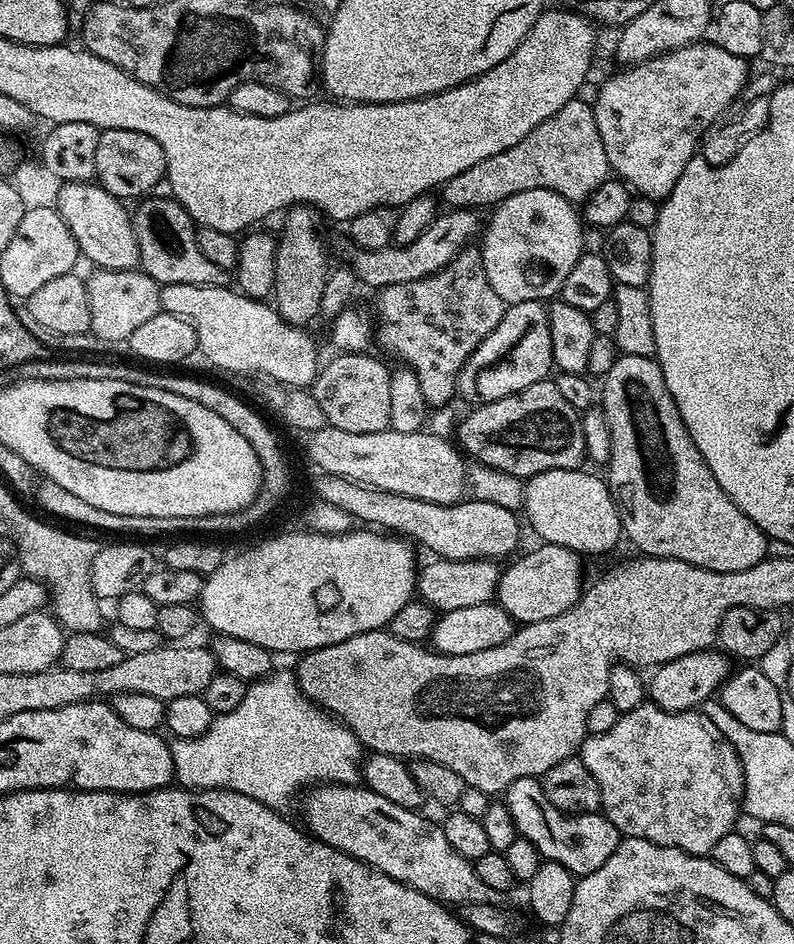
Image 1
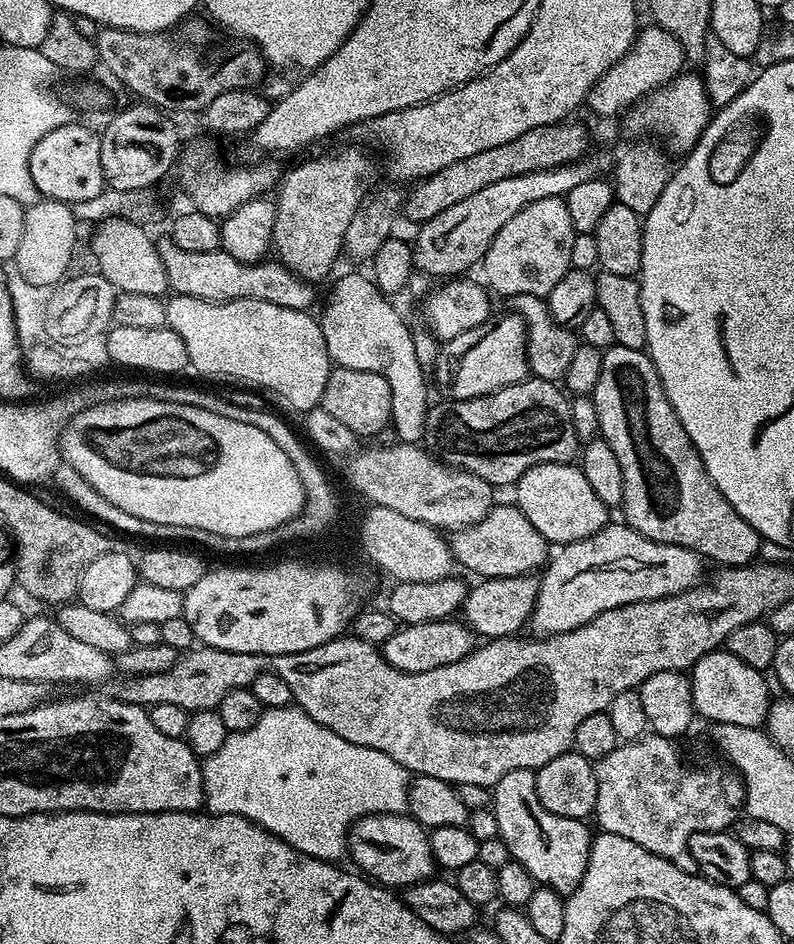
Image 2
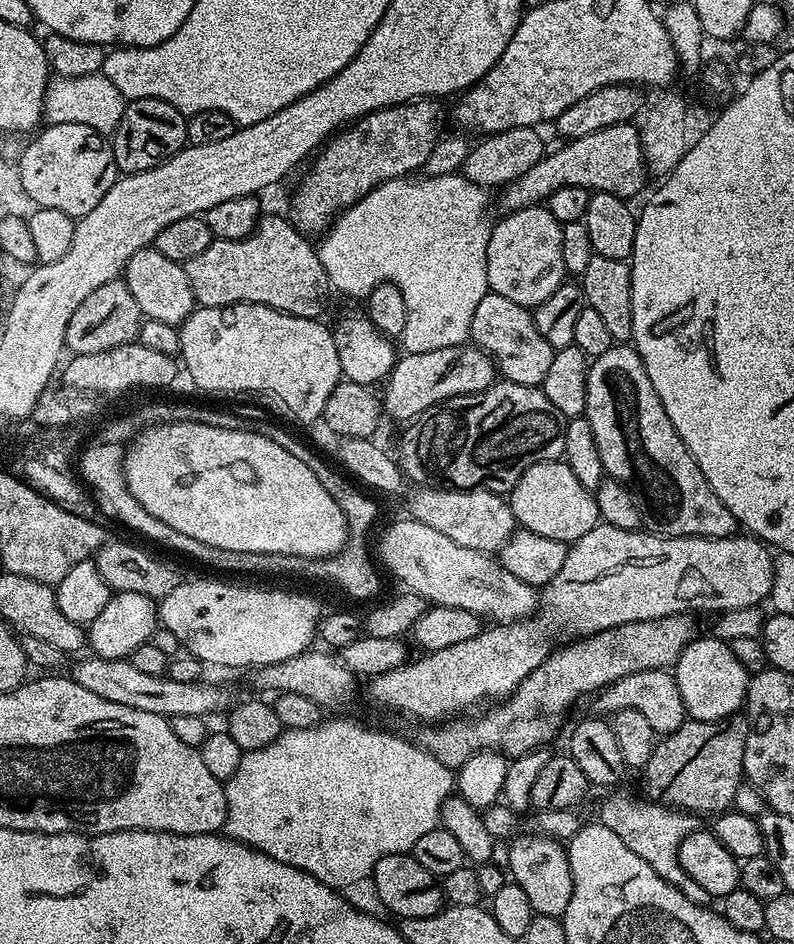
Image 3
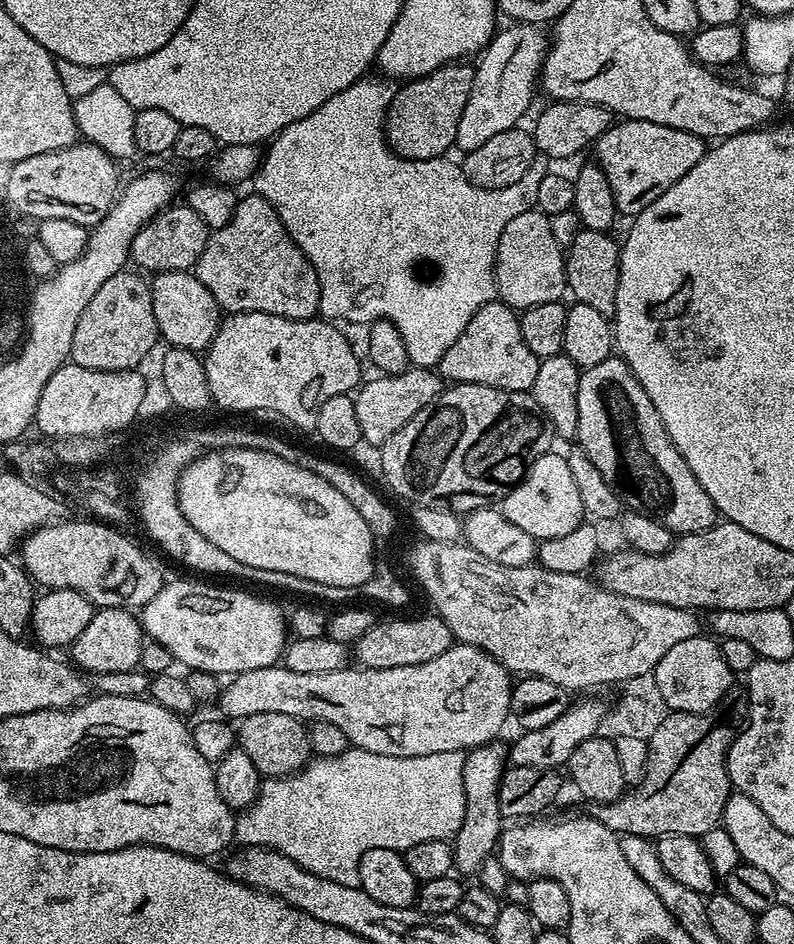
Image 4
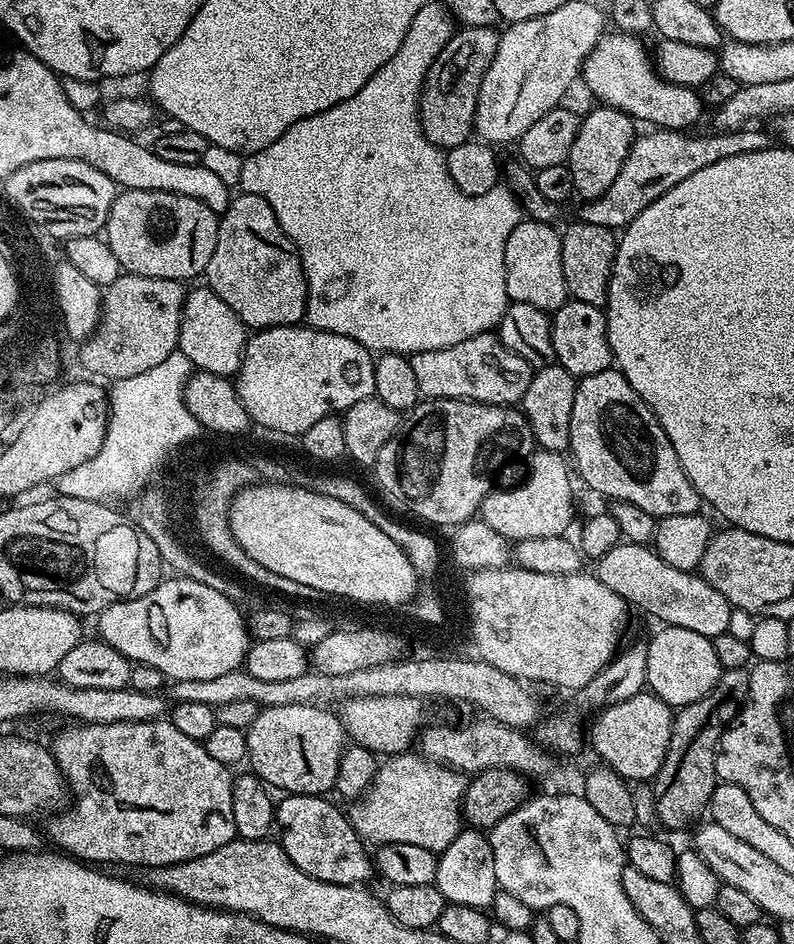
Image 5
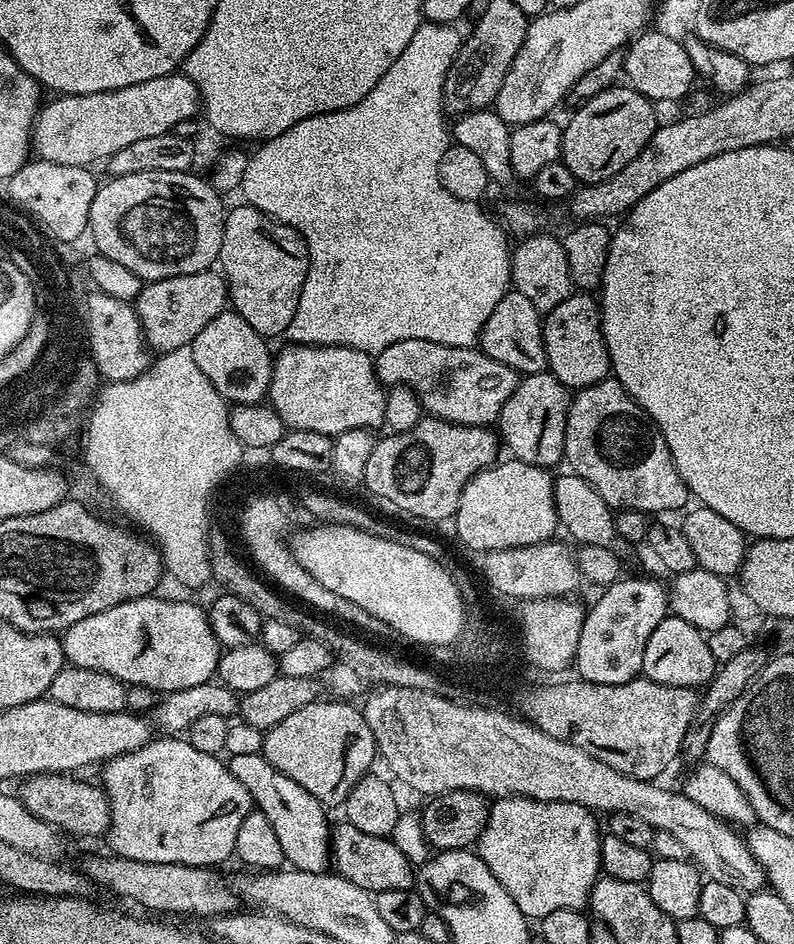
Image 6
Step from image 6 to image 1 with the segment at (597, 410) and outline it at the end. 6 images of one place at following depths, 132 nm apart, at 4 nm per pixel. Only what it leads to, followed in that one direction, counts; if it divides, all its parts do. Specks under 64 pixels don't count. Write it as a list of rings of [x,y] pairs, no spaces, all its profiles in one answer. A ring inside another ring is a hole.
[[[617,355],[614,366],[610,366],[610,370],[602,377],[602,384],[604,384],[602,407],[606,414],[606,422],[610,422],[610,442],[612,443],[612,453],[606,465],[606,471],[608,471],[606,483],[612,492],[612,496],[616,499],[616,509],[620,511],[620,526],[623,535],[626,540],[629,540],[640,551],[637,553],[643,554],[645,557],[657,556],[667,560],[690,562],[694,566],[705,568],[706,570],[714,570],[715,572],[750,570],[758,562],[765,560],[769,555],[769,537],[764,535],[764,531],[753,520],[746,518],[746,514],[742,514],[742,510],[738,510],[736,503],[728,497],[726,490],[722,490],[722,486],[718,486],[718,478],[714,478],[710,466],[706,466],[706,462],[702,458],[694,438],[690,438],[690,430],[686,430],[686,422],[682,422],[682,414],[678,414],[678,406],[666,386],[666,378],[655,359],[651,356]]]

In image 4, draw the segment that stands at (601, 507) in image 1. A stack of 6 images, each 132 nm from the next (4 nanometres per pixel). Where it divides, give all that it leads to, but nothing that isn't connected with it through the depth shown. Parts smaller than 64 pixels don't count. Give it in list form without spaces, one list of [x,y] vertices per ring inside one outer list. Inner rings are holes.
[[[553,450],[542,454],[528,467],[527,474],[519,484],[509,488],[502,498],[502,511],[505,518],[514,522],[514,526],[526,530],[537,542],[550,538],[562,538],[562,534],[570,534],[585,519],[582,498],[578,498],[578,490],[574,486],[574,478],[570,475],[567,455]]]

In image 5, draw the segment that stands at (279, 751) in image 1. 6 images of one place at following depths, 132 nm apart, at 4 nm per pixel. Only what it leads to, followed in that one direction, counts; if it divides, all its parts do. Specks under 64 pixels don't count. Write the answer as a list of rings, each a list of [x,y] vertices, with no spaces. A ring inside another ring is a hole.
[[[389,755],[385,759],[388,761],[377,767],[376,777],[368,785],[366,795],[351,805],[352,826],[357,837],[365,841],[376,840],[377,845],[410,842],[439,854],[462,831],[460,799],[464,796],[469,777],[423,755],[408,755]]]

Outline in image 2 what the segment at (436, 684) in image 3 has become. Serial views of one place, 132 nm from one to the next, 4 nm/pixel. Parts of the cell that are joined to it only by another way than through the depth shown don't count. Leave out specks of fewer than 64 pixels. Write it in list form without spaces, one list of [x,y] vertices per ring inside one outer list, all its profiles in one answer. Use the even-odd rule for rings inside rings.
[[[610,522],[598,534],[590,534],[590,538],[582,538],[573,544],[563,545],[560,552],[549,559],[539,579],[540,593],[536,595],[536,604],[532,607],[530,628],[537,637],[553,636],[574,630],[578,626],[586,626],[598,614],[606,610],[614,610],[618,606],[626,606],[634,602],[646,602],[666,598],[674,594],[688,592],[705,579],[705,561],[694,550],[674,546],[673,544],[659,544],[634,529],[627,523]]]

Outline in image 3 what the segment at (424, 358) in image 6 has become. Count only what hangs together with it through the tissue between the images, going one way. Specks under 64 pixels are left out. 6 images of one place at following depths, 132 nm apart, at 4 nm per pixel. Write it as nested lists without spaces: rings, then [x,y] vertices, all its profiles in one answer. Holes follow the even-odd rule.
[[[489,290],[482,302],[478,302],[478,310],[474,310],[470,340],[491,358],[504,380],[531,388],[543,385],[554,349],[538,334],[535,315],[518,306],[518,302],[510,302],[510,298],[502,298],[502,294]]]

